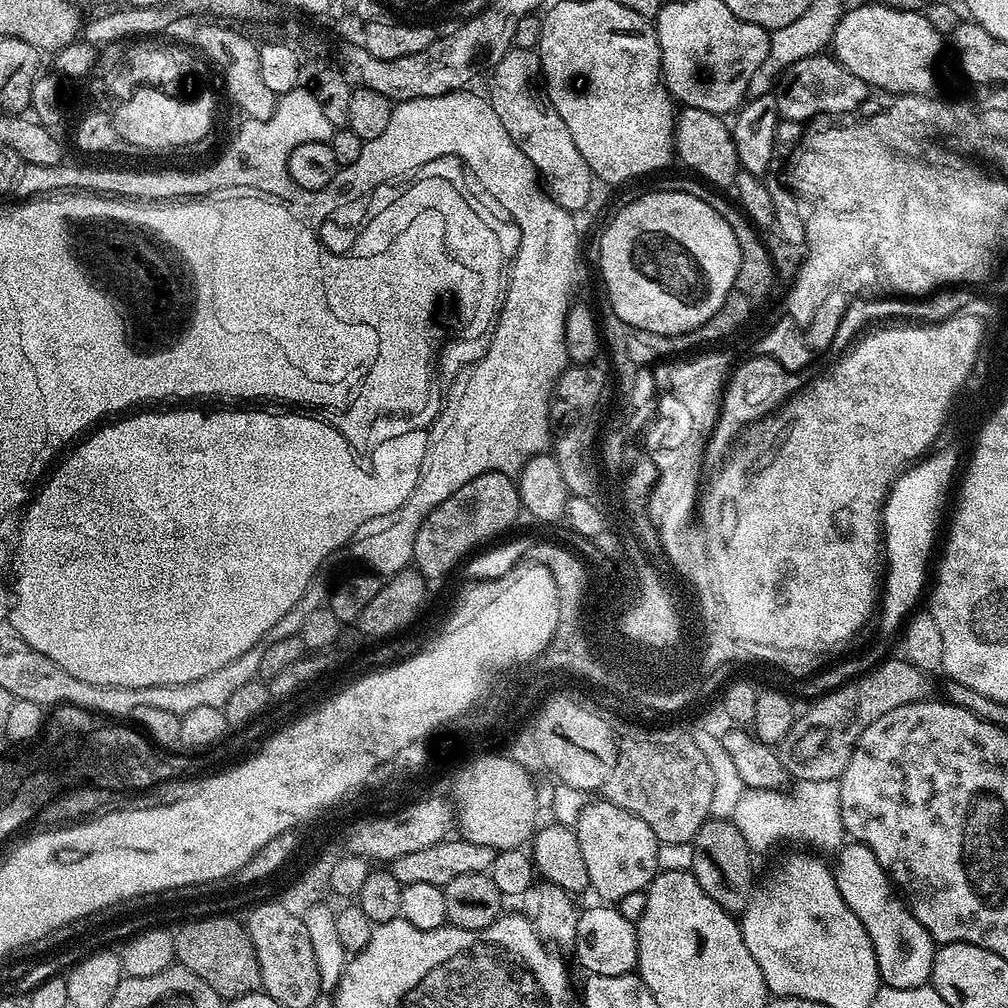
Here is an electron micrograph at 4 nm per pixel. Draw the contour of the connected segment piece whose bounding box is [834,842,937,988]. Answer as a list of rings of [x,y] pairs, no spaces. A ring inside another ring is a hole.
[[[848,842],[835,853],[834,871],[838,894],[858,916],[873,943],[881,981],[889,988],[922,988],[931,981],[937,945],[932,935],[914,918],[912,909],[894,887],[888,872],[865,844]]]

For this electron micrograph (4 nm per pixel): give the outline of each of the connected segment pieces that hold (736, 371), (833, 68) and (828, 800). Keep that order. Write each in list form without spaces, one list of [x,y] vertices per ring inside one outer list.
[[[752,354],[749,360],[741,359],[741,364],[731,369],[728,383],[724,388],[720,413],[712,430],[712,435],[704,447],[703,467],[714,470],[714,462],[718,458],[726,458],[730,449],[737,443],[742,430],[747,430],[766,416],[771,416],[786,400],[791,400],[793,395],[805,387],[799,371],[792,371],[782,366],[774,357]]]
[[[821,54],[802,58],[783,69],[780,89],[774,92],[780,115],[786,119],[808,122],[815,116],[836,116],[839,112],[852,112],[870,95],[870,89],[862,78],[850,74],[836,60],[835,55]]]
[[[799,781],[793,792],[778,788],[750,788],[745,791],[737,809],[734,810],[731,821],[742,830],[742,838],[746,838],[749,848],[759,850],[768,848],[775,840],[801,840],[809,844],[809,849],[825,848],[829,854],[835,853],[845,843],[846,833],[842,826],[842,814],[840,813],[840,786],[837,781],[826,782]]]

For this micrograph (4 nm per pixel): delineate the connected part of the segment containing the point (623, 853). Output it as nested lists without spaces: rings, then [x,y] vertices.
[[[597,798],[581,810],[574,827],[578,846],[582,846],[582,858],[586,858],[588,883],[591,891],[596,891],[604,899],[601,901],[618,902],[626,898],[626,894],[643,892],[656,877],[661,867],[662,845],[656,839],[654,830],[650,830],[638,814],[630,814],[630,810],[614,806],[614,802]]]

